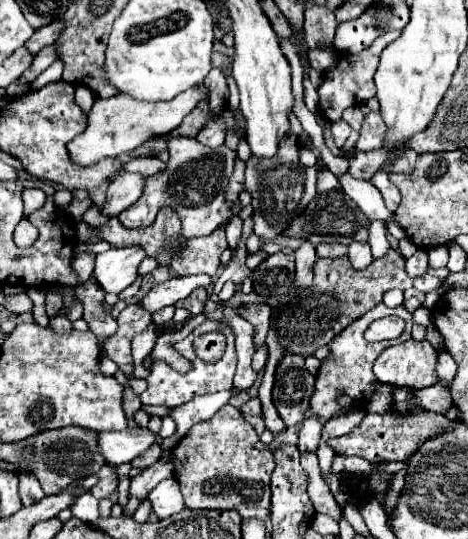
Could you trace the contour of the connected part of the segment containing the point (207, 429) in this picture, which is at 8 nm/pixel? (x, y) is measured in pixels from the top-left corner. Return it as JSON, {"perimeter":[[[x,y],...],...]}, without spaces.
{"perimeter":[[[232,404],[222,406],[210,420],[198,422],[174,448],[174,472],[190,510],[234,510],[240,504],[270,506],[270,474],[274,456],[270,450],[256,450],[256,430]]]}

